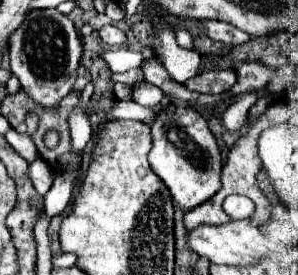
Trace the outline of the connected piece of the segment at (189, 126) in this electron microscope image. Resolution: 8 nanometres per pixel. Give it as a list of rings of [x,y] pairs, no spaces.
[[[163,106],[159,118],[151,124],[153,148],[149,152],[149,164],[153,172],[167,184],[173,200],[183,212],[201,206],[221,188],[221,154],[217,142],[207,128],[203,116],[191,106]]]

